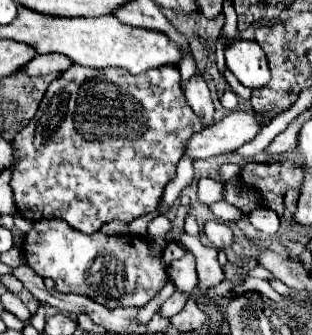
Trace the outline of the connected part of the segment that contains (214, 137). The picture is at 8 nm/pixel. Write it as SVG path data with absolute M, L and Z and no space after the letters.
M231 111L219 123L193 135L185 145L185 155L191 155L193 159L209 159L235 153L239 147L249 143L263 125L265 121L255 111Z

